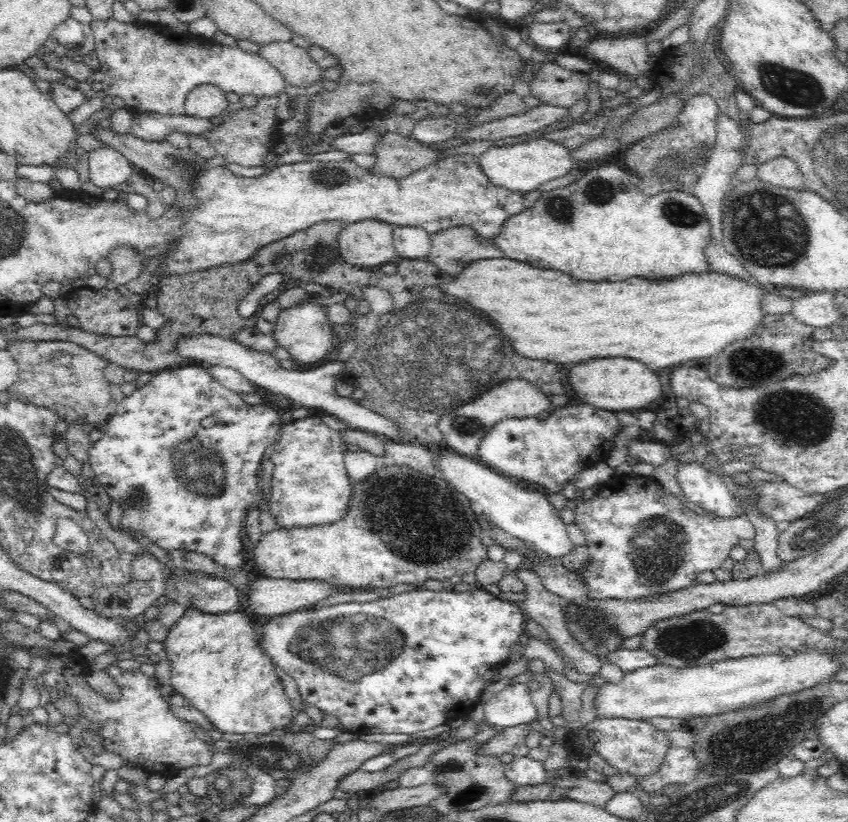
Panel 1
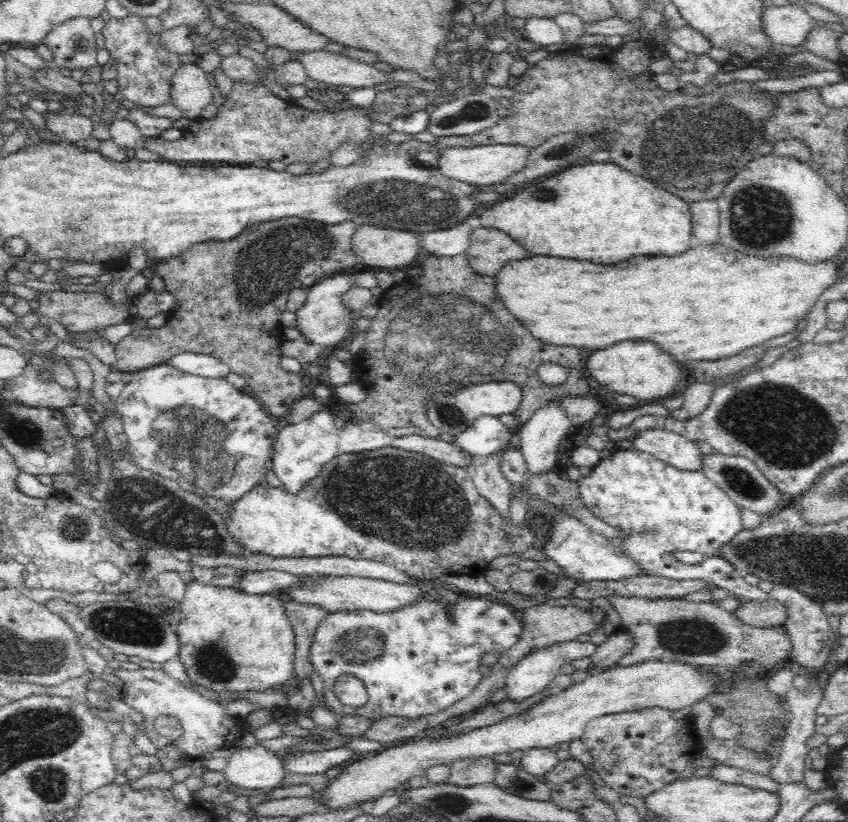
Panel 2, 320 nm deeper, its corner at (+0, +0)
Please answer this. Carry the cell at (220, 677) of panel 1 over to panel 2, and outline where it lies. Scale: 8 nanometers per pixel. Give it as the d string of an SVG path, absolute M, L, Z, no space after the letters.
M196 580L186 584L184 598L180 600L180 622L177 635L180 643L179 659L183 662L190 680L210 690L268 690L278 684L290 685L295 680L295 632L286 616L283 593L248 594L238 588L204 585Z

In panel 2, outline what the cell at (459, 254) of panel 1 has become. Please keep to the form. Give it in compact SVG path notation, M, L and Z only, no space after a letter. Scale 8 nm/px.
M490 227L472 231L466 253L471 268L482 276L495 276L510 261L532 256L531 252L518 244L514 238Z

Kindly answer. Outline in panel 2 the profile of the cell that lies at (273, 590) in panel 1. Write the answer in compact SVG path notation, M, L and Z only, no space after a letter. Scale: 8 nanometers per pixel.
M332 576L318 580L312 588L292 588L285 596L302 604L315 604L330 613L339 610L371 610L378 613L394 612L402 607L413 605L423 599L427 593L420 586L397 584L374 578L360 576Z

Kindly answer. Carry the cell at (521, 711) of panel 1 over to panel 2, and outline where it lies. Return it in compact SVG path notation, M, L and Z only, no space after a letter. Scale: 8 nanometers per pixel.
M574 639L568 640L568 642L554 642L550 646L538 648L538 650L530 652L530 654L522 656L509 670L505 684L506 697L514 702L518 702L518 700L524 700L526 696L536 694L538 690L546 688L552 682L552 679L562 672L561 668L564 664L569 664L578 658L584 658L584 656L591 656L596 649L596 644L590 641L580 642Z

